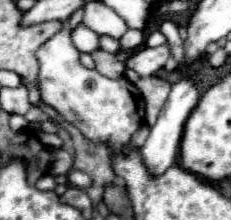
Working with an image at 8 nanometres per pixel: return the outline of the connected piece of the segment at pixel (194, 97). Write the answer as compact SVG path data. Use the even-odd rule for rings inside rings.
M184 78L184 80L180 80L172 86L172 92L170 92L166 104L162 106L162 110L158 114L158 120L150 130L148 140L140 148L144 164L148 166L148 170L152 174L162 174L176 162L178 152L180 152L180 140L182 140L182 134L184 134L184 124L186 124L190 112L196 108L198 100L200 100L200 92L198 92L198 88L194 86L194 82L190 78Z

